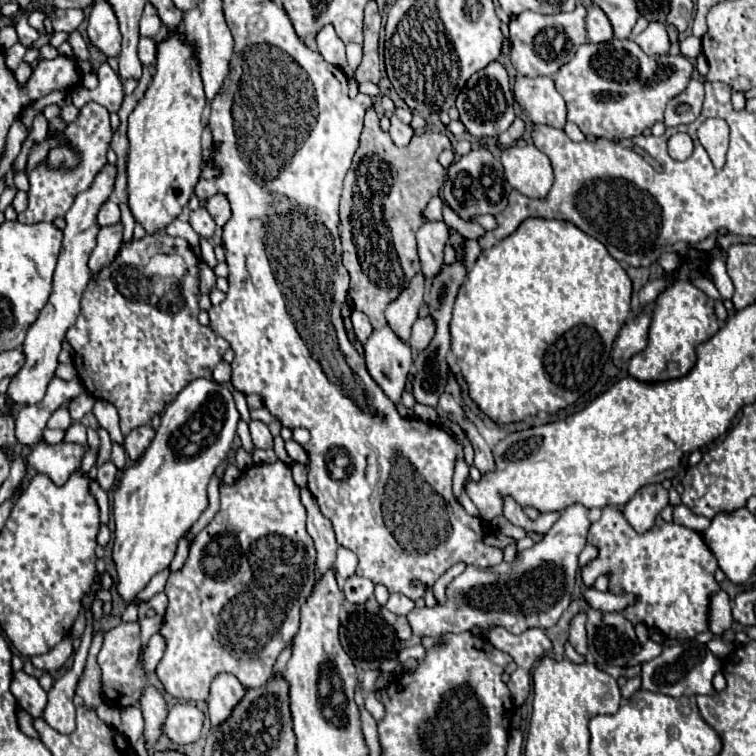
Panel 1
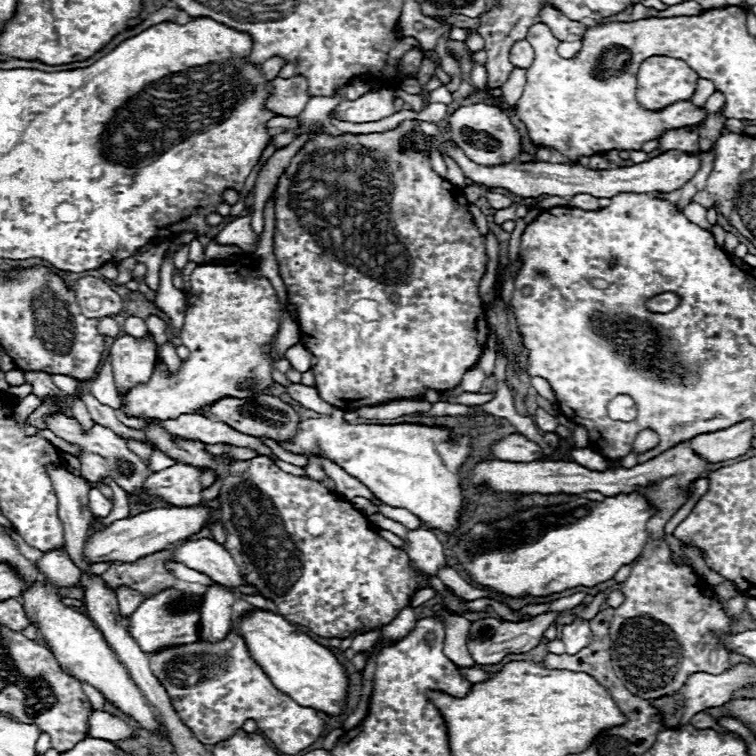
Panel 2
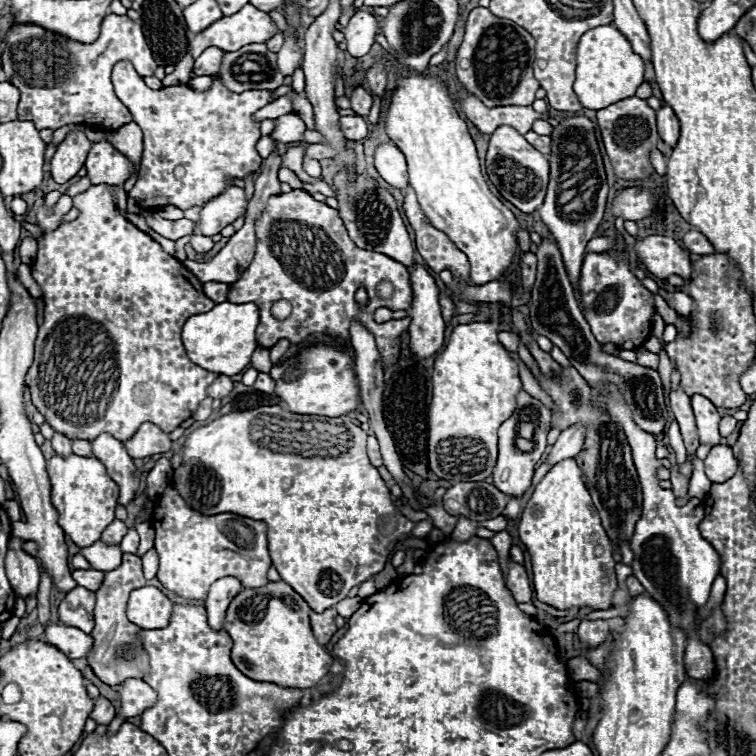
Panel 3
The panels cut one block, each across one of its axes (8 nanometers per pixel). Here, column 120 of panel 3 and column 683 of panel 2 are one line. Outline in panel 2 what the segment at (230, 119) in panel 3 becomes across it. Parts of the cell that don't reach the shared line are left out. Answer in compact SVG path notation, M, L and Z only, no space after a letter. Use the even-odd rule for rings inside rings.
M670 56L648 58L638 72L638 102L648 110L662 110L678 100L692 100L700 76L682 60Z

